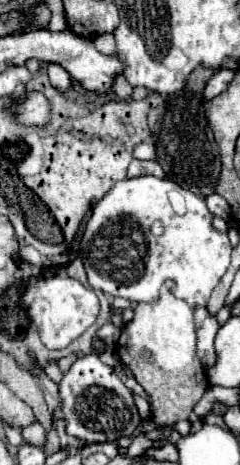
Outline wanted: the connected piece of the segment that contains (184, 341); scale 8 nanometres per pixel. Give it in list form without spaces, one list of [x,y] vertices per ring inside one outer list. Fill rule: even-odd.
[[[169,287],[161,289],[157,303],[139,303],[135,317],[121,331],[115,353],[121,363],[131,369],[137,383],[149,395],[151,419],[155,423],[173,425],[181,419],[187,419],[195,403],[201,399],[209,387],[205,367],[195,353],[195,325],[193,309],[177,299]]]

